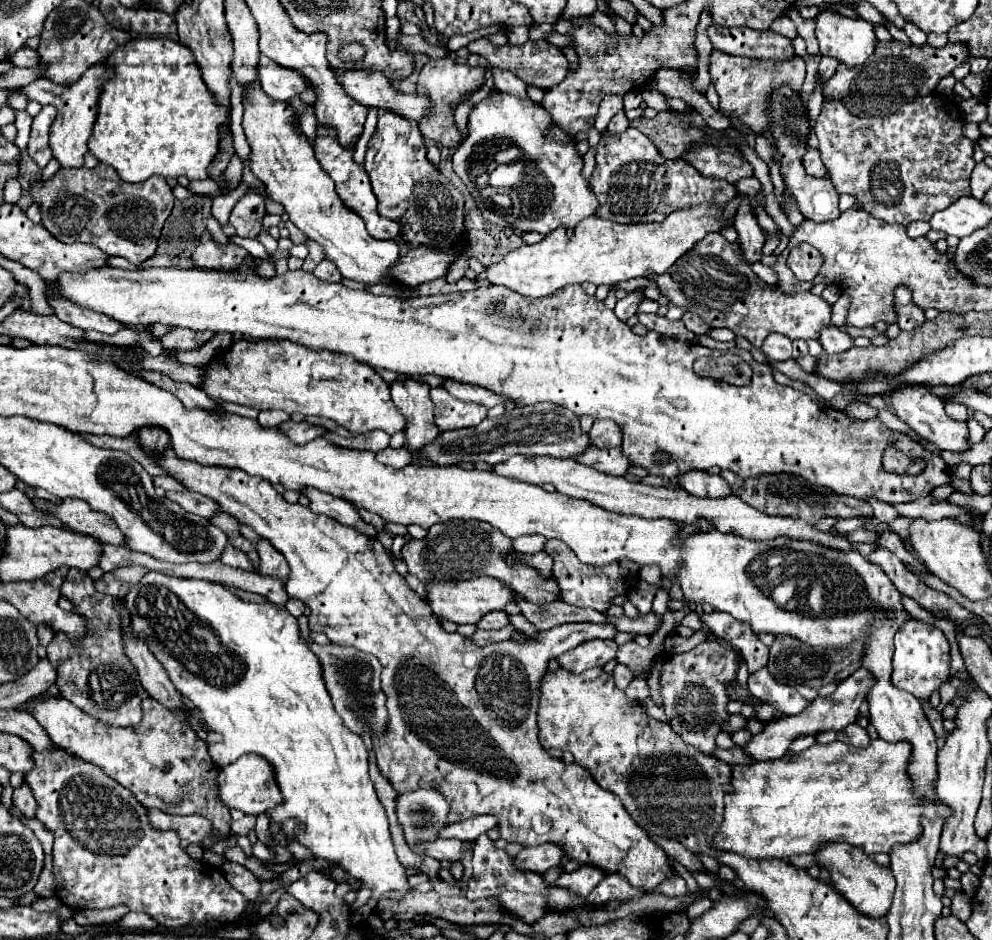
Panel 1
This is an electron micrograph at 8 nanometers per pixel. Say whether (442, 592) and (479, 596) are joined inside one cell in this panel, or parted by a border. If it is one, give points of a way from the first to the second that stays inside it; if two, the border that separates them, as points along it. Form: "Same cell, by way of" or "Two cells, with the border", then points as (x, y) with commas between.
Same cell, by way of (460, 594)

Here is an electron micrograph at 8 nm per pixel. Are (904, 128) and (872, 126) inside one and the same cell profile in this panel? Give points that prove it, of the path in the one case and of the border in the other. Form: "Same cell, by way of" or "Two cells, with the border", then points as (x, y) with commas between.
Same cell, by way of (904, 129), (897, 140)

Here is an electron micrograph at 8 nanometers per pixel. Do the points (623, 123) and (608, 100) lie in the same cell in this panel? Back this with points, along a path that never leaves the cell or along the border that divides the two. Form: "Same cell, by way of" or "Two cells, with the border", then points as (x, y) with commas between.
Two cells, with the border (607, 130), (607, 127), (609, 126), (611, 119), (620, 110), (624, 110)

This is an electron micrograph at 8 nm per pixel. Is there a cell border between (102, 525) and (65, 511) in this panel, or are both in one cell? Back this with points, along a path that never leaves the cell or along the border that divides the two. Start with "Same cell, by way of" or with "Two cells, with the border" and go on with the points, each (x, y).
Same cell, by way of (82, 526), (72, 521)

